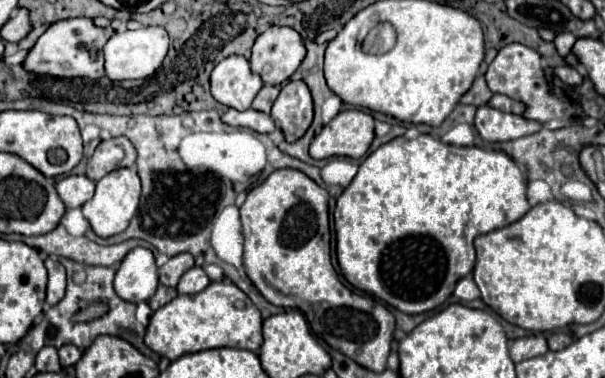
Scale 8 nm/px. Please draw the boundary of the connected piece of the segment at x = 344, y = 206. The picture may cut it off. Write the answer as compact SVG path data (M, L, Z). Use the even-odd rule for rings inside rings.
M412 124L407 128L406 134L382 144L378 150L374 150L358 168L358 174L354 176L354 180L350 182L350 186L340 194L340 198L336 202L336 210L334 210L334 228L336 228L336 256L338 256L338 264L340 270L344 274L344 278L358 290L372 294L380 300L384 300L386 304L406 312L406 314L422 314L428 310L438 308L440 304L444 304L452 292L454 286L460 278L464 278L468 272L472 272L474 262L476 262L476 254L474 254L474 238L480 234L488 234L496 228L504 228L516 220L520 220L528 210L530 204L526 200L527 181L519 166L512 160L512 154L504 152L504 144L499 143L486 146L486 144L475 144L477 132L472 126L474 132L474 146L450 146L444 144L440 138L422 134L418 128L418 124Z

